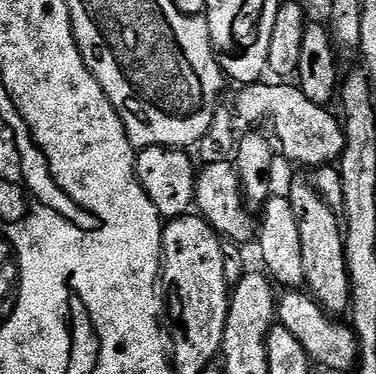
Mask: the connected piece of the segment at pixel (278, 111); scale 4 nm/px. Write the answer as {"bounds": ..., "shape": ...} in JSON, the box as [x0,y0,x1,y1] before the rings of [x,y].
{"bounds":[235,81,345,169],"shape":[[[258,81],[240,88],[237,95],[237,107],[235,106],[235,115],[242,123],[270,123],[273,126],[272,138],[276,146],[293,163],[302,163],[305,167],[318,169],[336,164],[341,158],[345,148],[345,128],[342,120],[332,115],[328,106],[321,106],[314,103],[310,98],[305,97],[297,85],[289,81],[273,81],[277,83],[265,83]]]}

